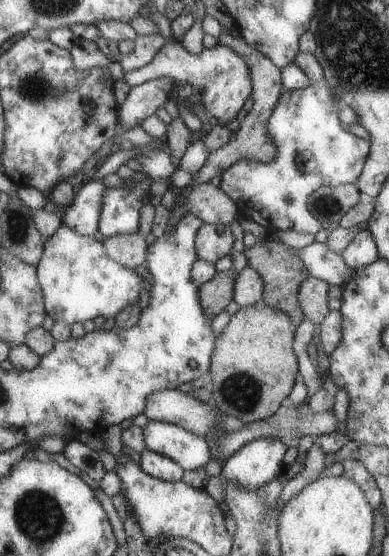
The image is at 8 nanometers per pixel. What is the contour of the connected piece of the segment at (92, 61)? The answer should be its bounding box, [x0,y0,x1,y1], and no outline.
[72,38,126,80]

